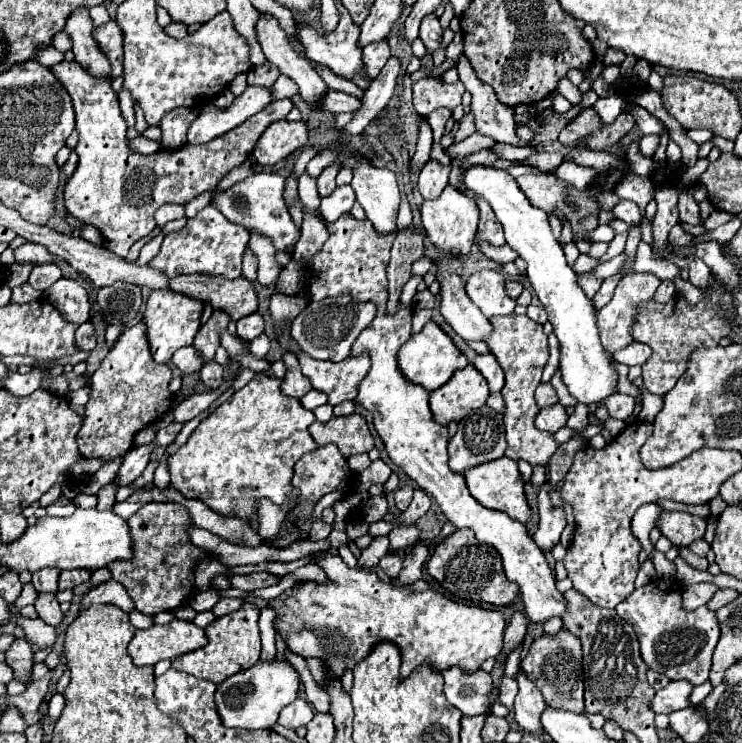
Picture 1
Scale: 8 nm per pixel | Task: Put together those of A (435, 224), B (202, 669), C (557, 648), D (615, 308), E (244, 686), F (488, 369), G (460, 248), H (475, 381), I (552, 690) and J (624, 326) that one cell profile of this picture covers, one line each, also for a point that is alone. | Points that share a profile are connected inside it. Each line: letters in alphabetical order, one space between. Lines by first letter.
A G
B
C I
D J
E
F
H

